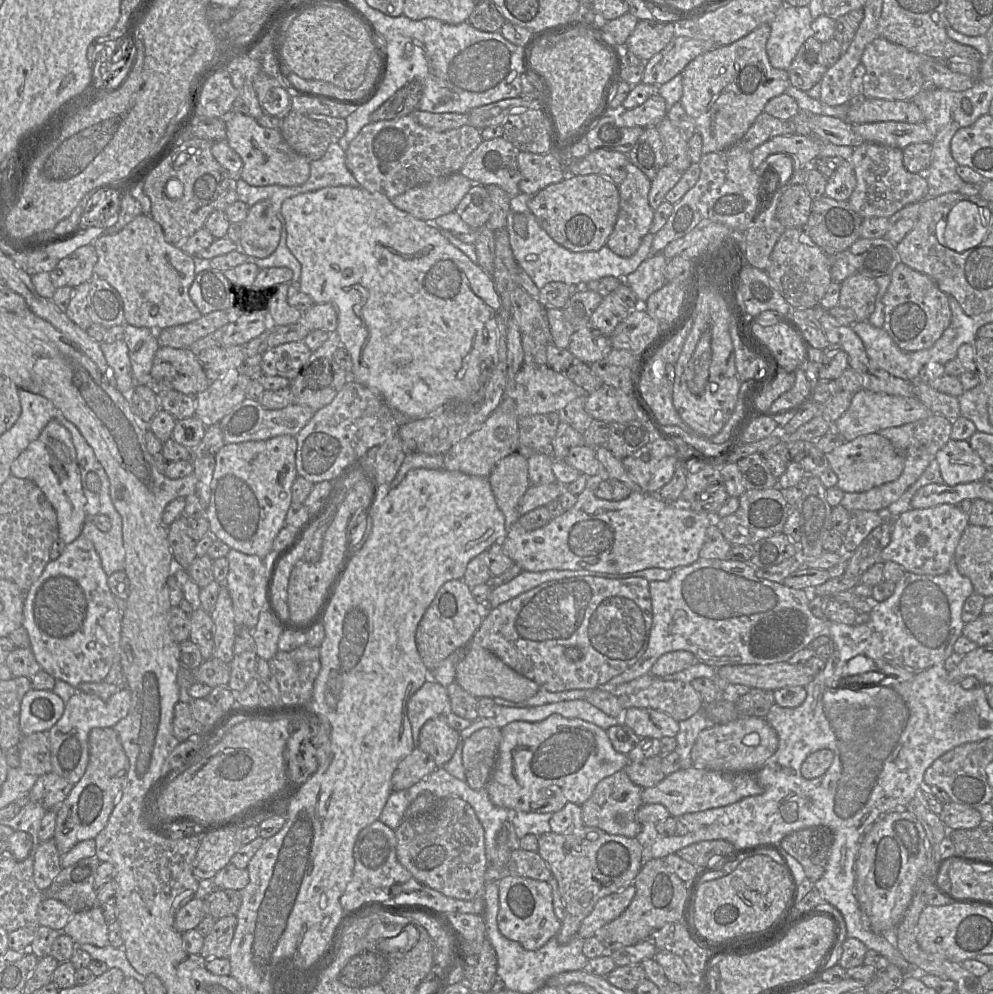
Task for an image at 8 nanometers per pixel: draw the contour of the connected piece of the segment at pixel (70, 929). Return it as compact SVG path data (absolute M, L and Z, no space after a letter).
M101 907L76 912L69 919L63 931L76 944L91 944L105 947L108 941L108 924L106 923Z

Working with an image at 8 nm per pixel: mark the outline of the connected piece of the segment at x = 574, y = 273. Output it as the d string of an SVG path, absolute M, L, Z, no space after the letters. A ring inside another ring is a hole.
M519 193L510 198L510 211L506 218L506 229L513 257L520 268L531 278L534 284L543 288L550 282L563 282L578 288L596 288L596 283L603 277L613 276L624 279L650 256L653 234L647 233L637 251L628 258L620 257L606 245L597 251L572 252L556 243L540 226L537 217L528 208L532 195ZM521 213L527 218L528 237L519 236L514 230L514 214Z

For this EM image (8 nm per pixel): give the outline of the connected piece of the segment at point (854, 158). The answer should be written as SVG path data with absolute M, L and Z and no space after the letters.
M862 143L853 149L850 162L856 177L856 186L847 201L862 219L889 218L906 205L928 198L925 175L912 173L904 167L902 149L877 143Z

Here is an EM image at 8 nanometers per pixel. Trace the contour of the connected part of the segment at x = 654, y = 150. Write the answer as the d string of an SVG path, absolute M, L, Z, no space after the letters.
M644 128L627 156L652 181L659 169L666 165L665 146L657 128Z

